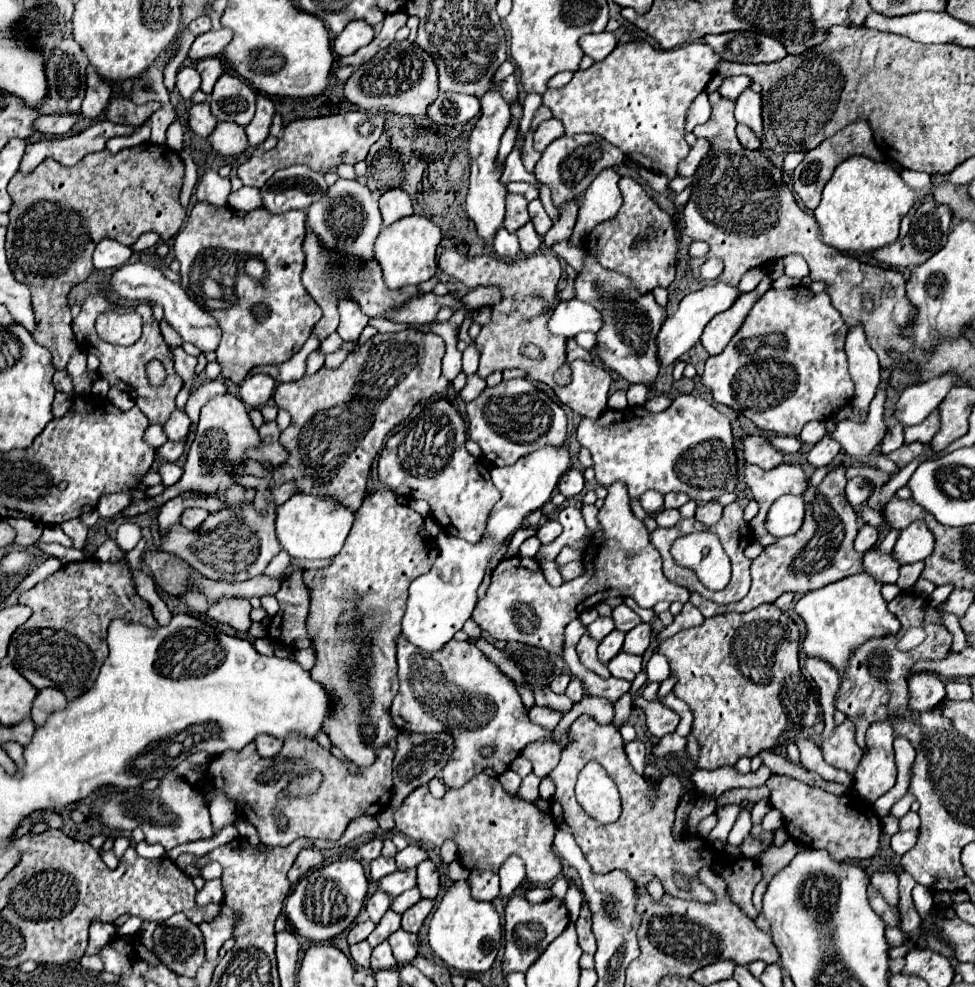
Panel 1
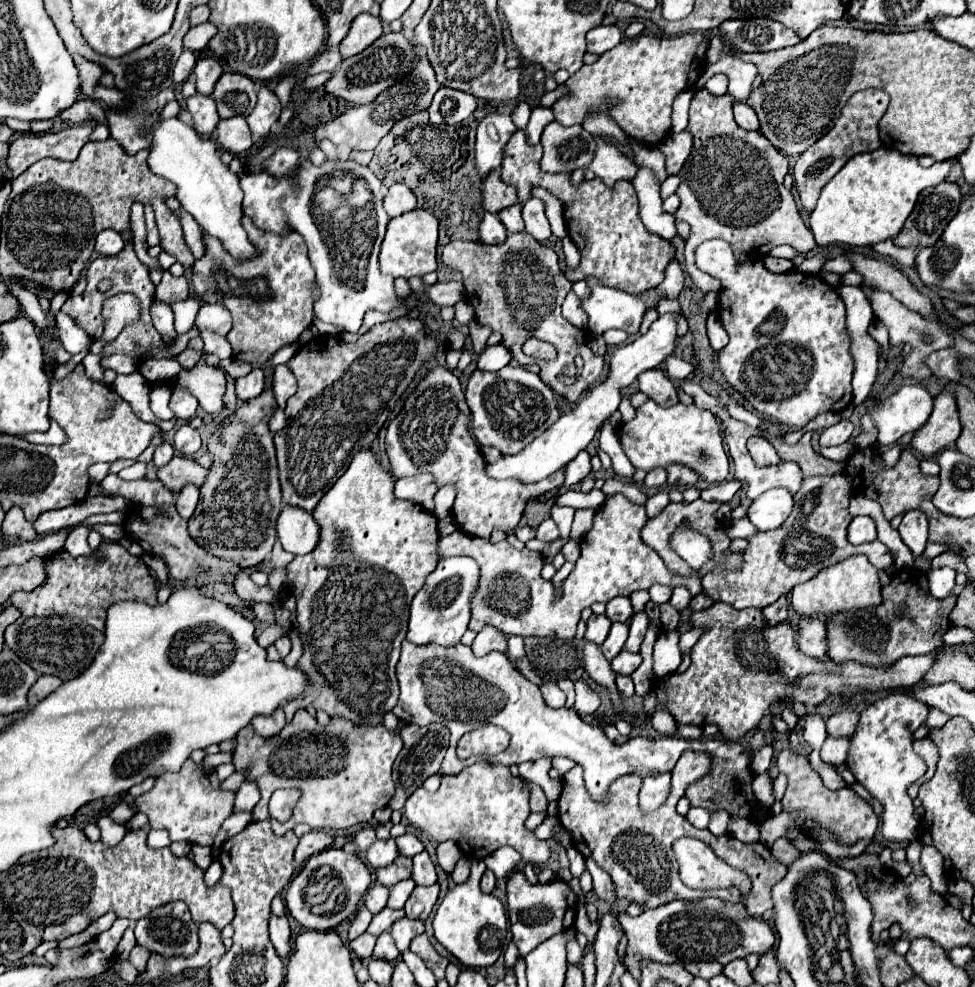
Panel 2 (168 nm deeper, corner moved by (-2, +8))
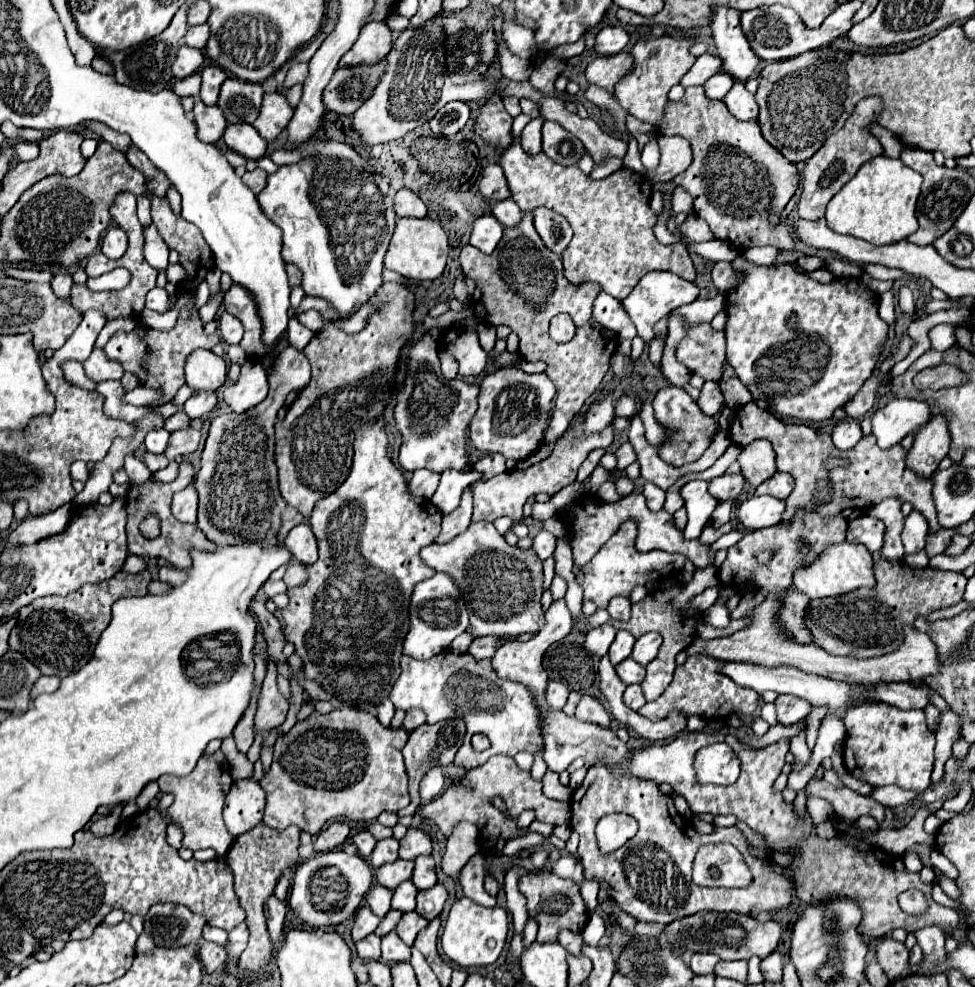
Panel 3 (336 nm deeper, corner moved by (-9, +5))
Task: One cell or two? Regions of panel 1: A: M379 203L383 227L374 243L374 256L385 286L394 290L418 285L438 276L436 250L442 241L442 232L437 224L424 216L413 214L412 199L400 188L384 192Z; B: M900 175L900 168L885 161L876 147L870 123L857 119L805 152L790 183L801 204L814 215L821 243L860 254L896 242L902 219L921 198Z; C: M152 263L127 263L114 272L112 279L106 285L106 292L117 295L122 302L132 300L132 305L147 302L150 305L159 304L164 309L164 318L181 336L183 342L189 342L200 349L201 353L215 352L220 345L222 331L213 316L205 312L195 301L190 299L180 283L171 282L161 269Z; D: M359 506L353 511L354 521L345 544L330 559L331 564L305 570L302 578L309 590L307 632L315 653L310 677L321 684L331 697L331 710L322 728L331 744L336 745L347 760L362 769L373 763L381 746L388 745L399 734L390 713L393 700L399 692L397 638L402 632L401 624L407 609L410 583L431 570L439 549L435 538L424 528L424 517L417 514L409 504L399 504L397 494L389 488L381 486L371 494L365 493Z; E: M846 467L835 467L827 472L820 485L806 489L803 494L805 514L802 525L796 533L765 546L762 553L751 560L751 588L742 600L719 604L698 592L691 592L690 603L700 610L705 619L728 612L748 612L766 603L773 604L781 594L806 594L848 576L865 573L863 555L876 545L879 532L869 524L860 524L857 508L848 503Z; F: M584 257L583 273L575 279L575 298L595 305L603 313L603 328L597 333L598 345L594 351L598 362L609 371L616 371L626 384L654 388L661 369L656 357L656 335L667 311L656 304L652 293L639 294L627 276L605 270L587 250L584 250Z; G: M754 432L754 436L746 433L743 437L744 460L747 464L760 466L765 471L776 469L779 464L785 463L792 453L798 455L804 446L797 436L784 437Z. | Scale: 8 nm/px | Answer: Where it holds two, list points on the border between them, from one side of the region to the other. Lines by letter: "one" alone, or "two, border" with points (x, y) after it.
A: two, border (412, 212), (410, 215), (400, 217), (383, 227)
B: two, border (883, 160), (874, 160), (859, 154), (845, 159), (823, 186), (820, 199), (813, 211)
C: one
D: one
E: two, border (860, 524), (852, 544), (857, 551), (863, 554)
F: one
G: two, border (768, 435), (768, 440), (787, 456)

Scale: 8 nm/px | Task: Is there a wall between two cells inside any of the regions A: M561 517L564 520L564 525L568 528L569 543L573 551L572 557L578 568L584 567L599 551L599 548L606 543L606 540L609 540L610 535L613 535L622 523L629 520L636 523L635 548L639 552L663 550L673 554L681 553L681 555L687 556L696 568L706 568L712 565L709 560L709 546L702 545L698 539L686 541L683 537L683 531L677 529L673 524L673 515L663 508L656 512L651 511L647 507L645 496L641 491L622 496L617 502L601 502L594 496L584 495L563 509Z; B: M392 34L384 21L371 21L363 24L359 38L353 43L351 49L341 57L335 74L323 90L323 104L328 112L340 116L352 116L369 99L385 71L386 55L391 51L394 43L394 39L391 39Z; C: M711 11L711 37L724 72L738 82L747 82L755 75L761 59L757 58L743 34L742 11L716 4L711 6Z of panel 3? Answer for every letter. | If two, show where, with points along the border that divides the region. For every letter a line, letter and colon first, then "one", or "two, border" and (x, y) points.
A: one
B: two, border (385, 58), (375, 64), (356, 64), (338, 68)
C: one

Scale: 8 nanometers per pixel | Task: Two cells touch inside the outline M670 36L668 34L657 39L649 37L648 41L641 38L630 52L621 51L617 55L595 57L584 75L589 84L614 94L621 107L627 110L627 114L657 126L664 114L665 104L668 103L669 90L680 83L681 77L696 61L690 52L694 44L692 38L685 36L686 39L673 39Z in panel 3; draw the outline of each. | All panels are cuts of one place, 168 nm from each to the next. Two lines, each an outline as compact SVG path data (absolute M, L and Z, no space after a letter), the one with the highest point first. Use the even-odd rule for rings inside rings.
M671 34L655 38L644 38L630 50L634 58L634 68L615 84L614 96L627 114L633 115L642 122L657 126L664 114L665 104L668 103L668 94L671 87L679 84L681 77L691 69L696 58L691 55L690 48L694 40L688 36L686 39L673 39Z
M621 51L617 55L595 57L584 71L584 75L589 84L614 94L615 84L633 68L634 58L631 52Z

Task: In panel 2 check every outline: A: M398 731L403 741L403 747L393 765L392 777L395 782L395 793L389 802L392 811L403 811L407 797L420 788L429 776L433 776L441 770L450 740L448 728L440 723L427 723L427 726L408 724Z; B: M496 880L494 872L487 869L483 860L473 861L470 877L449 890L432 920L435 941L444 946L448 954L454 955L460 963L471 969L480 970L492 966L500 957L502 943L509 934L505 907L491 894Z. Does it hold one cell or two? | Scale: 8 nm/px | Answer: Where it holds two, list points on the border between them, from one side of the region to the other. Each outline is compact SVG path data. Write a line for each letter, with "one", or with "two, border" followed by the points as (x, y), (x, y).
A: one
B: two, border (486, 868), (479, 879), (479, 888), (483, 892), (490, 894)

